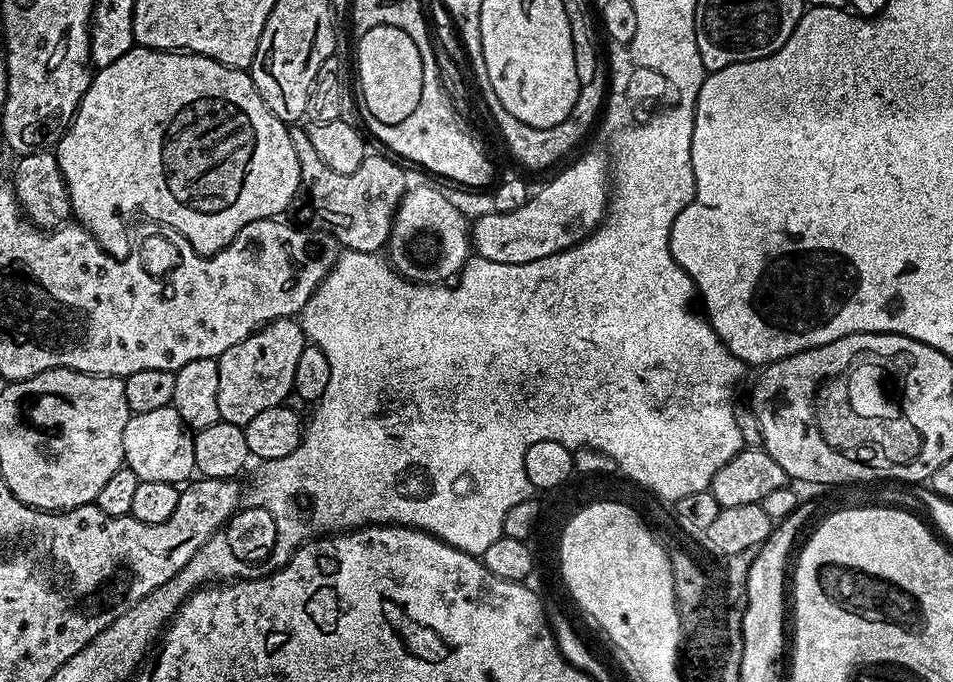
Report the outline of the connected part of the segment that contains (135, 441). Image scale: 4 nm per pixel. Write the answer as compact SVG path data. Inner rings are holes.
M174 407L129 415L126 430L122 434L124 464L130 470L134 470L139 480L183 485L191 481L196 472L192 438L193 433Z

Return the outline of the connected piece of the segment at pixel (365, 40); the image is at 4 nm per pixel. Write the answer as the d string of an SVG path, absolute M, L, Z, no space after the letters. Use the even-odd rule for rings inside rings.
M382 25L362 34L355 42L362 104L372 104L372 112L380 120L400 120L400 116L411 112L420 96L420 56L416 56L412 40L398 26Z

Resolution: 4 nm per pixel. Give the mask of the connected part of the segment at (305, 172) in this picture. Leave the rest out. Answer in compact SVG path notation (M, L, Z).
M300 126L291 129L292 141L294 142L294 154L298 154L298 166L300 167L300 183L305 184L308 176L316 180L316 188L307 188L306 196L312 199L312 208L328 224L333 224L330 228L331 235L335 236L337 241L347 251L350 252L380 252L388 243L388 235L392 229L392 217L396 214L396 207L400 205L400 199L406 191L404 184L405 169L401 167L395 159L384 156L365 155L359 172L350 174L338 174L338 170L330 170L322 158L318 158L314 145L311 144L307 131Z

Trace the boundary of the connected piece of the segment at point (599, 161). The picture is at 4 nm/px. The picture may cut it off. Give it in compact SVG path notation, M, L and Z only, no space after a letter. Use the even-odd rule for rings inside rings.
M588 152L581 160L575 160L571 161L573 164L569 168L561 167L549 184L542 185L537 192L535 189L528 201L518 206L518 210L488 210L485 216L474 220L470 228L470 244L475 255L490 262L525 264L550 254L558 254L589 239L606 215L610 164L596 152Z

